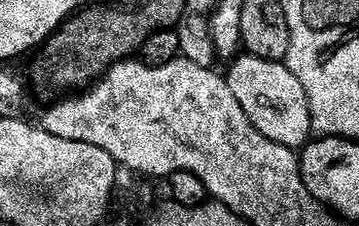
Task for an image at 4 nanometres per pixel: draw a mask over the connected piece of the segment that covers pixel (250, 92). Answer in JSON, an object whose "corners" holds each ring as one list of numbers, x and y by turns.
{"corners":[[244,52,231,66,226,72,230,92,234,92,238,104,242,104,242,112,246,112,250,124,254,124,262,136,293,148,303,147,313,137,306,88,298,84,298,76,294,76,294,72,290,72,284,62,262,60]]}

